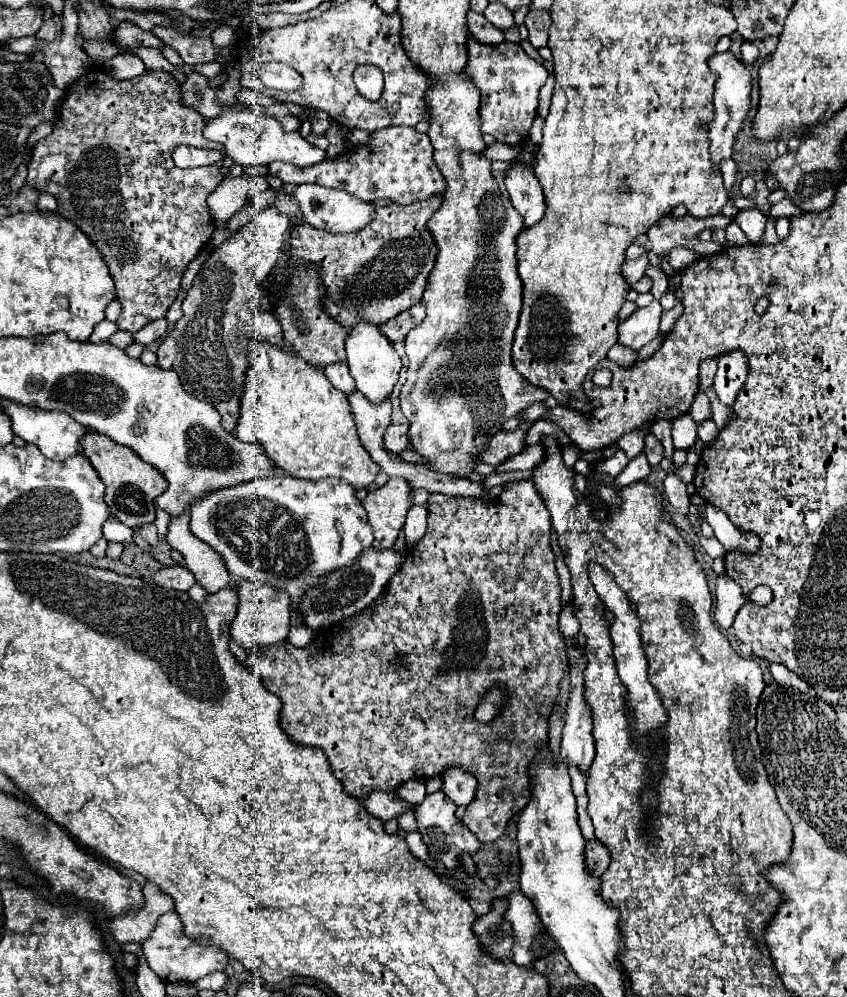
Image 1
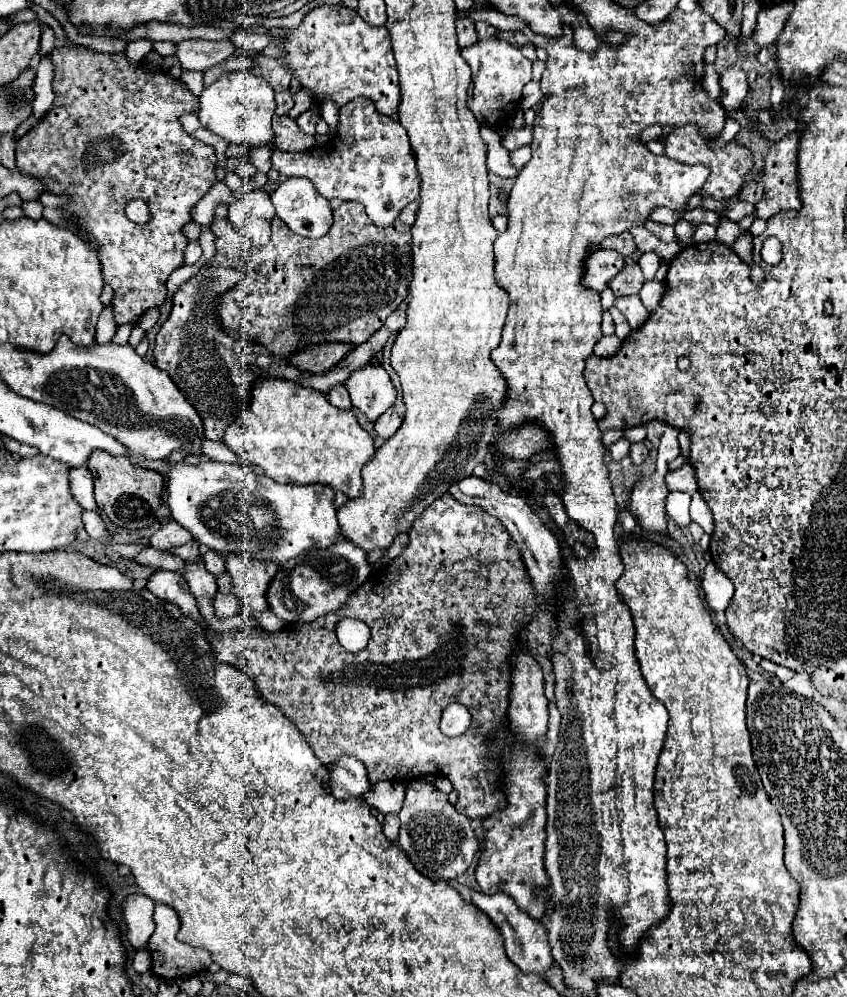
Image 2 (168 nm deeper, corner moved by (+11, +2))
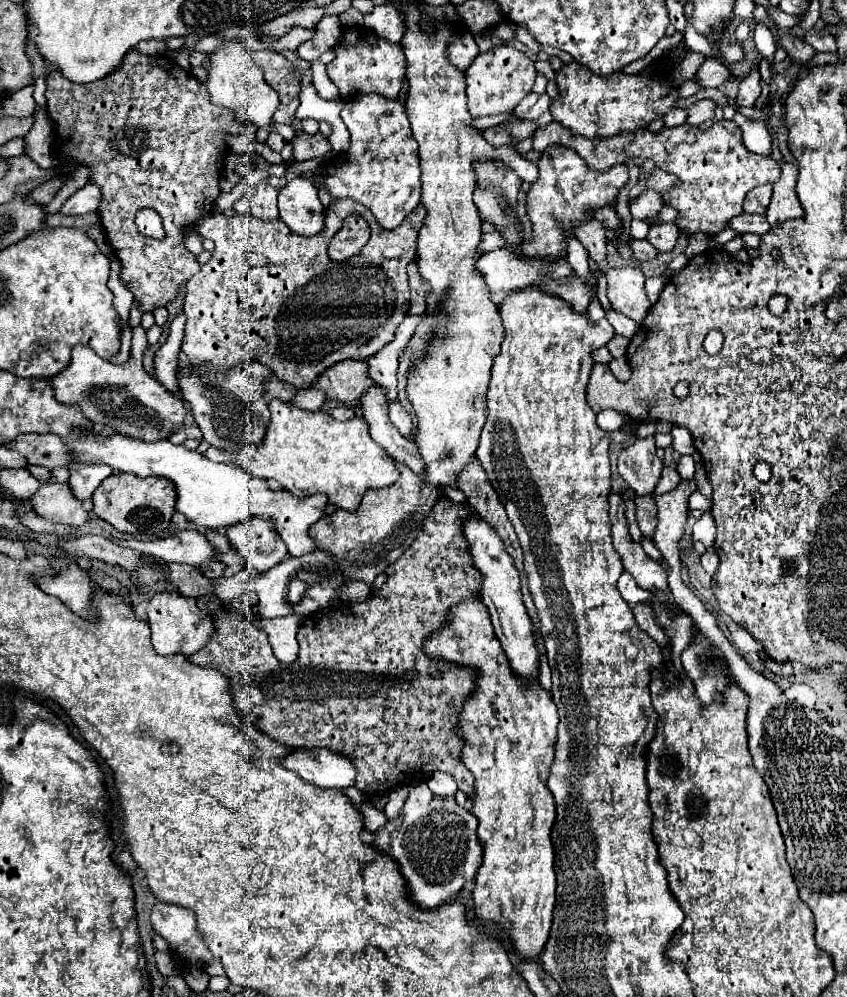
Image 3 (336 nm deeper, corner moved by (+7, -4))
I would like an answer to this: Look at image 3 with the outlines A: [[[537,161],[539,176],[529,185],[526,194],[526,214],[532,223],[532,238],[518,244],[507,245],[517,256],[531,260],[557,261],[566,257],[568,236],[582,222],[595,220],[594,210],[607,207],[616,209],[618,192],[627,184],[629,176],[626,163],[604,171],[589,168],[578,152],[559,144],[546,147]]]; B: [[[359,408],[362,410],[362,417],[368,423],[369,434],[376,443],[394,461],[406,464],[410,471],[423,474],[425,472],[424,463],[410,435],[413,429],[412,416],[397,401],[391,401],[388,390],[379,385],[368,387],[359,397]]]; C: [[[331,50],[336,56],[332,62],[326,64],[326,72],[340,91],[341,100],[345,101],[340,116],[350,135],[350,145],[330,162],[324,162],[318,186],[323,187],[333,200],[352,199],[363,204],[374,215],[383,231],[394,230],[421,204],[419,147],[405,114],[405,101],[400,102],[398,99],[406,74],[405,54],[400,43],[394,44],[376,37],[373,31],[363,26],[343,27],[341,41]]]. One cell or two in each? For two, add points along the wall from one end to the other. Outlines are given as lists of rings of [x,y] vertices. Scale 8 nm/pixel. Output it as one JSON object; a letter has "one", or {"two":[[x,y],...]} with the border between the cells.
{"A":"one","B":{"two":[[391,401],[388,409],[391,423],[401,435],[410,437]]},"C":{"two":[[398,100],[386,99],[382,95],[372,92],[369,94],[354,94],[345,101]]}}

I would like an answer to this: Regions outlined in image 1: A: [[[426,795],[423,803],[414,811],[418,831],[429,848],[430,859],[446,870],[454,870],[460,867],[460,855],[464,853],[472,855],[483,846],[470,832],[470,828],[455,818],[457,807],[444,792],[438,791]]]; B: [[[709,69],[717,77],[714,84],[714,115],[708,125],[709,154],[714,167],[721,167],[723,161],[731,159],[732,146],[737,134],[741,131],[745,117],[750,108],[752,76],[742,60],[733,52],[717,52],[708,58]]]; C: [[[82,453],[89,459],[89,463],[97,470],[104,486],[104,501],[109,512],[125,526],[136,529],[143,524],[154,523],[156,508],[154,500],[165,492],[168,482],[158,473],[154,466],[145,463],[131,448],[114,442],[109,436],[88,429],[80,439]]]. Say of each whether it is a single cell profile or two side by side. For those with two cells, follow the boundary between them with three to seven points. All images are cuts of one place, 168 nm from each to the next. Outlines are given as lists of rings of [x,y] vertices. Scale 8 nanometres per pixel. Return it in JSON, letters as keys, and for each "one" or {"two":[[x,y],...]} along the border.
{"A":"one","B":"one","C":"one"}

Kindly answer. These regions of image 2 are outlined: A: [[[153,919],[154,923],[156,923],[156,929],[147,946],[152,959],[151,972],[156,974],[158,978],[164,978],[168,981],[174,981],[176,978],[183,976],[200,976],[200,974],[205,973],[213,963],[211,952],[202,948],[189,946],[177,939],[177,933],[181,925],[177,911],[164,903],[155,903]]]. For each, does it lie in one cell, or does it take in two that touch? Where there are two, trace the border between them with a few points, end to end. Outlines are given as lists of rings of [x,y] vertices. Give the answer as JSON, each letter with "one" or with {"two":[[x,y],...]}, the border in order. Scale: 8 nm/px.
{"A":"one"}

